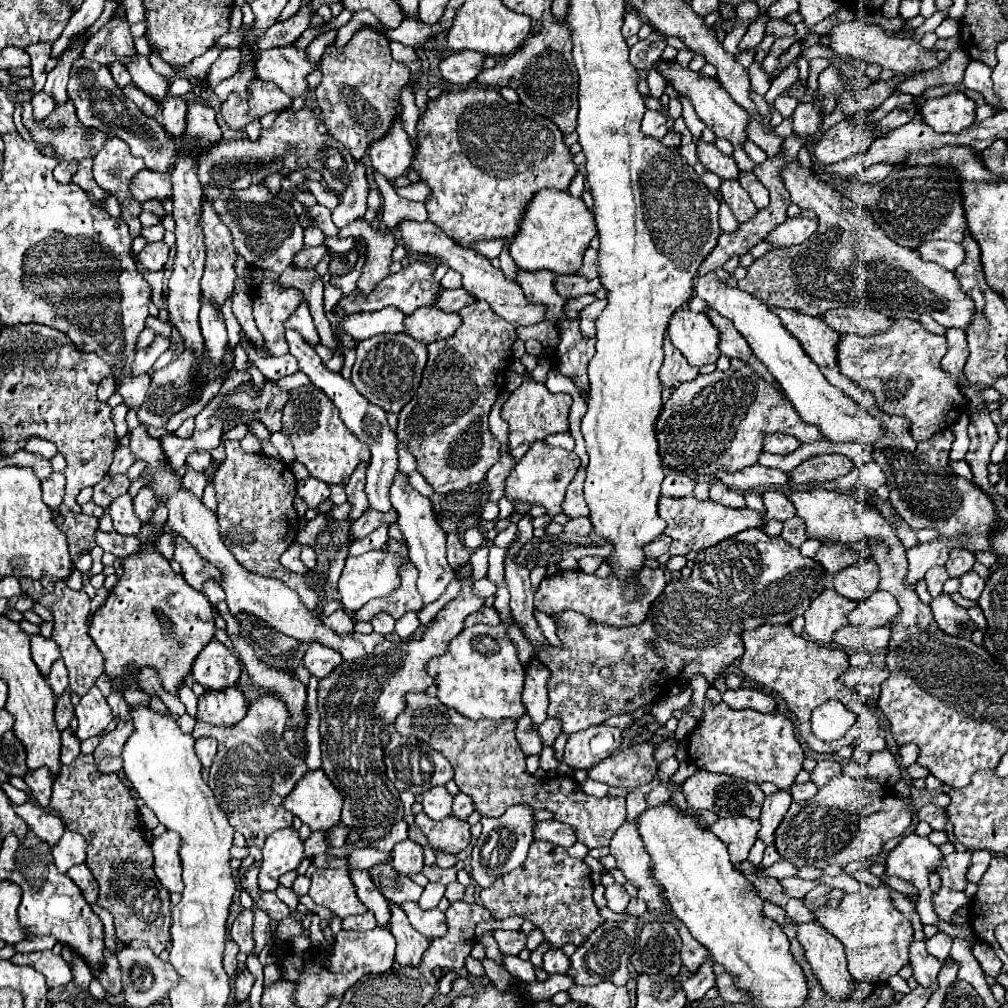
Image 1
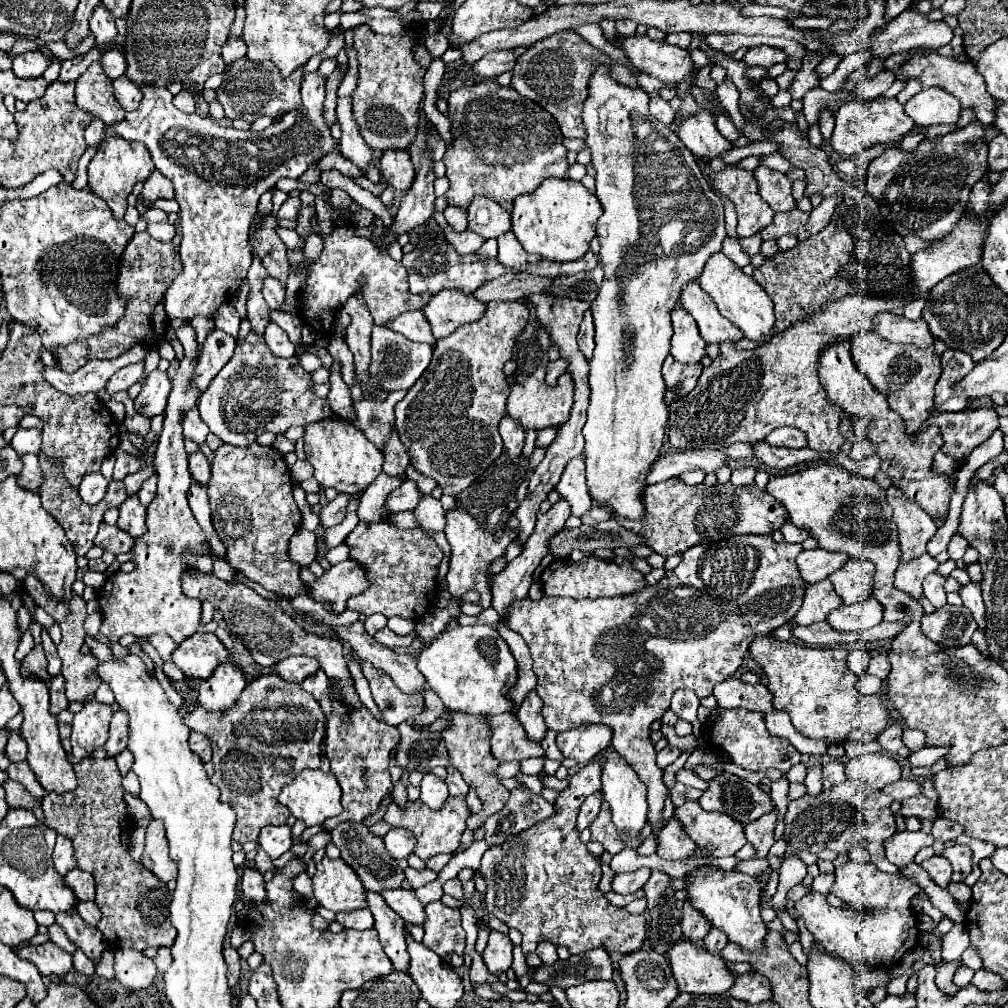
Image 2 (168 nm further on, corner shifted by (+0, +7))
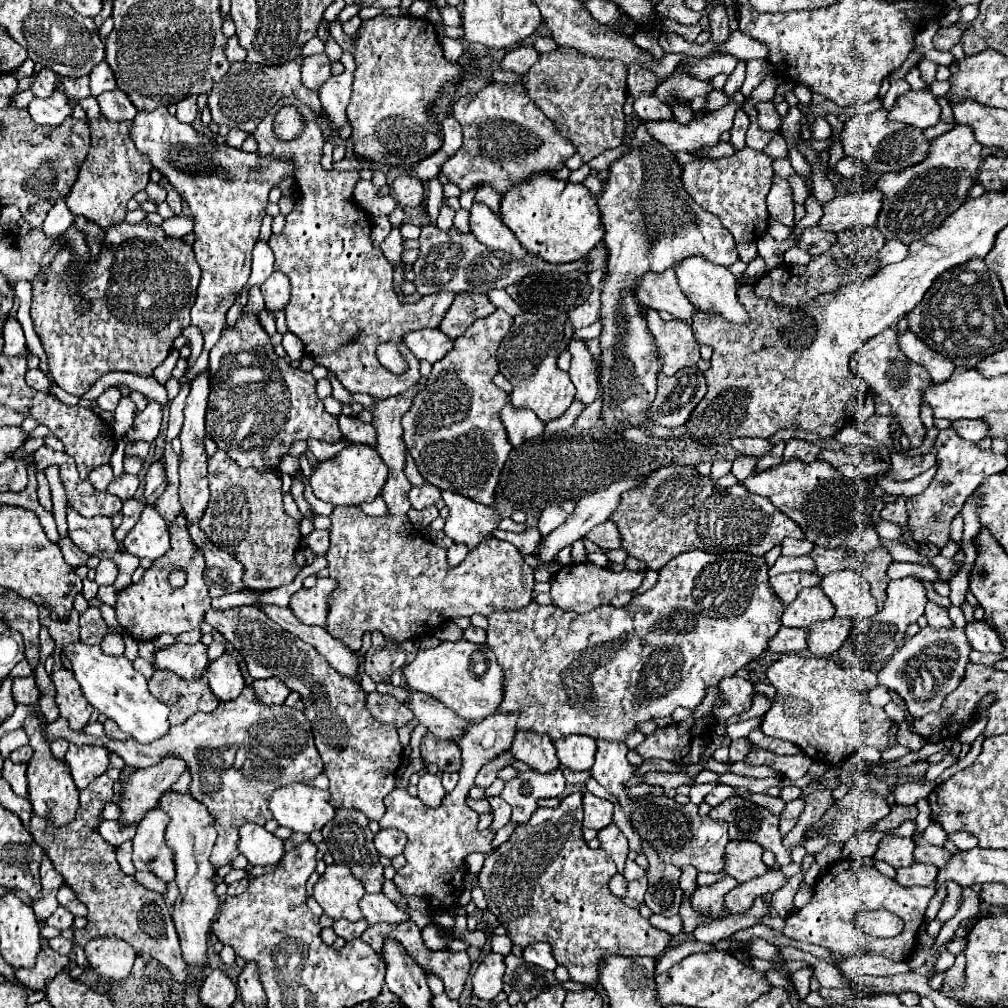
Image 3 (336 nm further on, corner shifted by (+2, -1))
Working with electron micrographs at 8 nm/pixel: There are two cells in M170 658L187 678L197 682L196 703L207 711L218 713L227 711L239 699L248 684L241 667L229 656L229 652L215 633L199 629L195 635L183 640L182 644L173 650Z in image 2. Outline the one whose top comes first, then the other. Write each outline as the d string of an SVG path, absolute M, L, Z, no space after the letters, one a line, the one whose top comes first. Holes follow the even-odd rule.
M202 629L179 644L171 654L171 661L187 677L195 682L211 677L217 665L225 662L229 652L215 633Z
M229 656L215 667L211 677L197 682L196 703L207 711L225 712L239 699L246 684L248 681L241 667Z

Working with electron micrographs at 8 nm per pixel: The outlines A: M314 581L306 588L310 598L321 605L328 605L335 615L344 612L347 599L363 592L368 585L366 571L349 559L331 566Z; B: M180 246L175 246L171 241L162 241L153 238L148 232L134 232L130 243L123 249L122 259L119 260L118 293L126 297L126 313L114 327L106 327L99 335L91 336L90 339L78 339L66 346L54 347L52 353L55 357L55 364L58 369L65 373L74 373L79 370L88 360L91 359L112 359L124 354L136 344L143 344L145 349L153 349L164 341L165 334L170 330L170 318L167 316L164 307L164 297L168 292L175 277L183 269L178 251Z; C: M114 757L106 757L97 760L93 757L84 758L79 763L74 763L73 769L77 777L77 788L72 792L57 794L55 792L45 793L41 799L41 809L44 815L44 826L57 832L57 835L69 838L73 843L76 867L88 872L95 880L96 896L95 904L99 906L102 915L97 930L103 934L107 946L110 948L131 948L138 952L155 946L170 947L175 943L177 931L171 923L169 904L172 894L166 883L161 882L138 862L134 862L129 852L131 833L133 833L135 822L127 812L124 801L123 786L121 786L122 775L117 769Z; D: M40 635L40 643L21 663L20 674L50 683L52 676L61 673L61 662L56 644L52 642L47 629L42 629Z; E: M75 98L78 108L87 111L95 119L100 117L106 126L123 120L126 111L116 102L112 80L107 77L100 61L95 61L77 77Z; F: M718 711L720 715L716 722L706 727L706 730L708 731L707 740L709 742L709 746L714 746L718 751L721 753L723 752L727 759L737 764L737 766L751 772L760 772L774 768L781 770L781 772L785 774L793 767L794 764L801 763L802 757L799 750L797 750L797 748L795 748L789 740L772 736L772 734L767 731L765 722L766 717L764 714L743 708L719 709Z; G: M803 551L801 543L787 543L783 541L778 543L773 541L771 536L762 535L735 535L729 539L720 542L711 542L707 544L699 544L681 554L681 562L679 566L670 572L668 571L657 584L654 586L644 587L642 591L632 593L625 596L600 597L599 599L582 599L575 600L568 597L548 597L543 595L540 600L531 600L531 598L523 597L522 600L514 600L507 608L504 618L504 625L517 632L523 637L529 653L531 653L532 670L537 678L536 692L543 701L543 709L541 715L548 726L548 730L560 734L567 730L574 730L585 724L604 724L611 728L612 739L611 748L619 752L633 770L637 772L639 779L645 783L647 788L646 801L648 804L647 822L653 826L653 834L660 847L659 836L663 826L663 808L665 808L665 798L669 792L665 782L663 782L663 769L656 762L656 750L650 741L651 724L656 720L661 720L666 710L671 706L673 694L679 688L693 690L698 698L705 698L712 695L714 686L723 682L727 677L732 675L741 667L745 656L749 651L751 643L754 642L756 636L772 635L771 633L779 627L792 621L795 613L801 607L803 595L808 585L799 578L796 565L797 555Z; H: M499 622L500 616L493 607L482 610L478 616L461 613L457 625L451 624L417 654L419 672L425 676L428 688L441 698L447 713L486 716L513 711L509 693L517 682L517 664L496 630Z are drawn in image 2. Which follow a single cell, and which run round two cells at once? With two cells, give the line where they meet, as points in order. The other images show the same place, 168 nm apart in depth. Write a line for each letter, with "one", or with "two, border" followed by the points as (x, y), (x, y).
A: one
B: one
C: one
D: two, border (39, 644), (45, 658), (47, 672), (51, 676)
E: one
F: one
G: one
H: two, border (458, 623), (483, 624), (495, 629)

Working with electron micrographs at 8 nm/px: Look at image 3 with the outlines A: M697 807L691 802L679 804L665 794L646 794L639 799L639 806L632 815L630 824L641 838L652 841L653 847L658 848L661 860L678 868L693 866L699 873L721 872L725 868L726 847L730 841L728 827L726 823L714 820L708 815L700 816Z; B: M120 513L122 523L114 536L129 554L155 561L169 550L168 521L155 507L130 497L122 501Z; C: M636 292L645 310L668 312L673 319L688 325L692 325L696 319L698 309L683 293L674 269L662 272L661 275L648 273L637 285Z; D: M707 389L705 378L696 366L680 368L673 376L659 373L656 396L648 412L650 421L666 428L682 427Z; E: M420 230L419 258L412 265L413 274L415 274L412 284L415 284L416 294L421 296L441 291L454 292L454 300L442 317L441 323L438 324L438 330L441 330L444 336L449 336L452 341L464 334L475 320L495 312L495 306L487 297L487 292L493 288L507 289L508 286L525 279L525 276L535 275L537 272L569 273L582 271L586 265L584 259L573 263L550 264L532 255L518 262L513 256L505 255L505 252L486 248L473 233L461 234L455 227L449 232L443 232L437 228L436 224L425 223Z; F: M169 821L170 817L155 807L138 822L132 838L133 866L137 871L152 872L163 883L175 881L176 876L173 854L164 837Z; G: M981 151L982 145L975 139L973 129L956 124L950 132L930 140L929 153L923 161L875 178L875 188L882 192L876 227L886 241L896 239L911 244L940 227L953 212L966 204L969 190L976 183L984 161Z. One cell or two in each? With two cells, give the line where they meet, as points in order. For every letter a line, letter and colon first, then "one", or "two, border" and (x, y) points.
A: one
B: two, border (145, 504), (136, 521), (121, 540), (121, 545)
C: one
D: one
E: two, border (455, 295), (461, 291), (484, 293), (486, 295)
F: one
G: one

